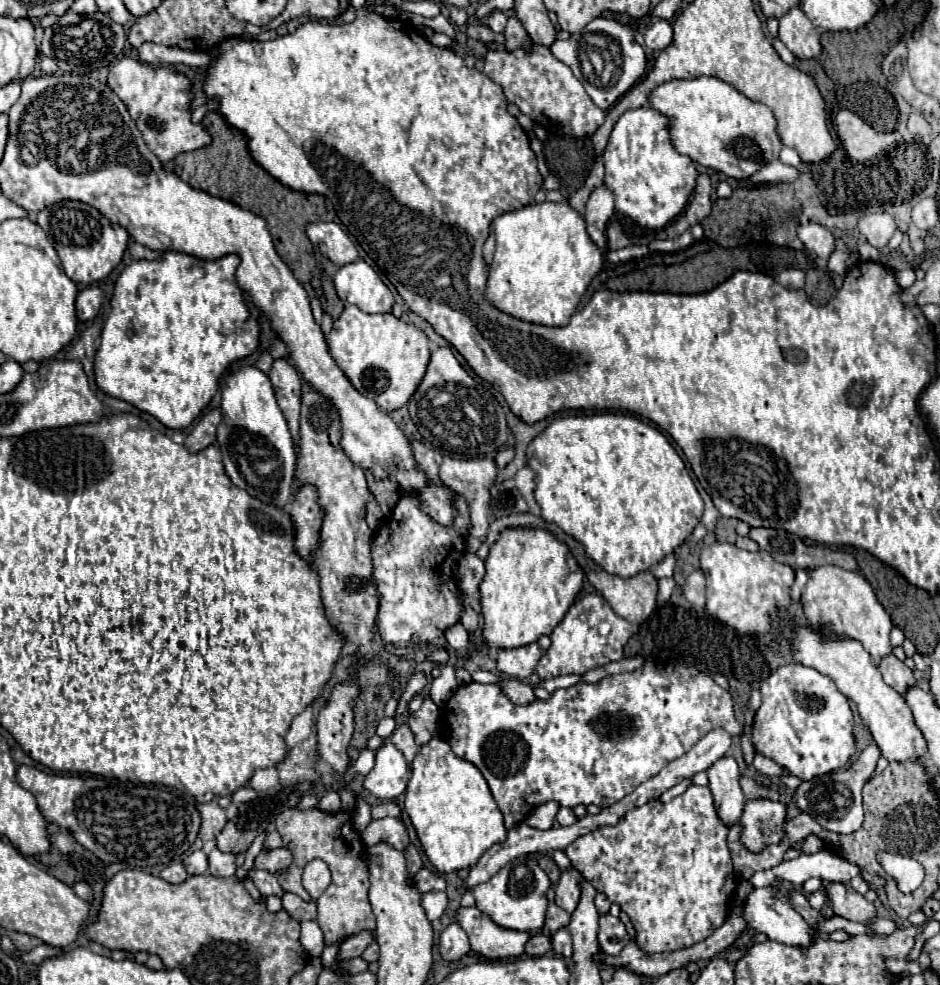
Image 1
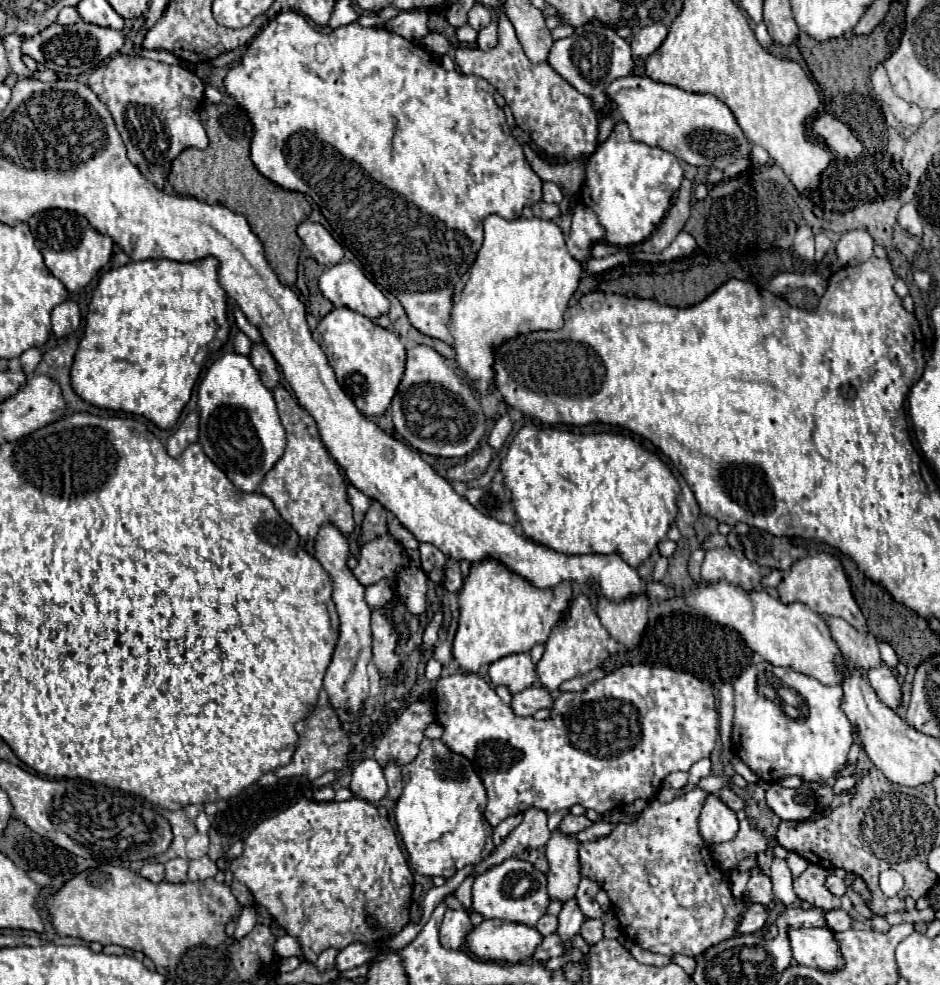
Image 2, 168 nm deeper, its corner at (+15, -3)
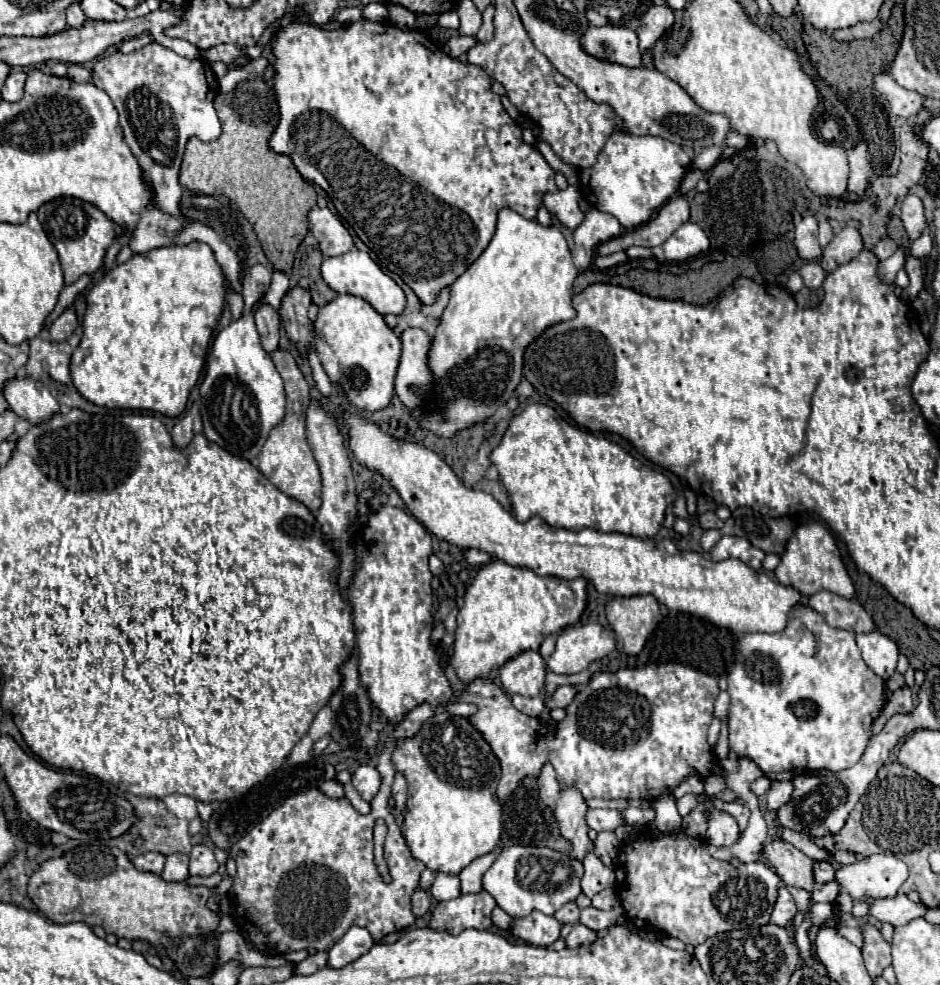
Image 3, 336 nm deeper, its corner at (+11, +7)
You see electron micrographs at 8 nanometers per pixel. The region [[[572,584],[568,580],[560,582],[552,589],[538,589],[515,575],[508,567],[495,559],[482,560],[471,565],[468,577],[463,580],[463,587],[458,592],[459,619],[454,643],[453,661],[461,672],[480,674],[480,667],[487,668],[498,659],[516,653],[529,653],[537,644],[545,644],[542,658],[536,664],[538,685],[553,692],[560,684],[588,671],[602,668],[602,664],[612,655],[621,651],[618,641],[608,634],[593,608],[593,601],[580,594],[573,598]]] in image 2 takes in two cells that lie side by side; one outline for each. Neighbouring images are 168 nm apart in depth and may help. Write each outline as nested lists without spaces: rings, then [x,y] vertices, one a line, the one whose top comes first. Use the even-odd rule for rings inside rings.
[[[495,559],[474,563],[458,592],[460,617],[452,645],[456,666],[461,672],[480,674],[482,665],[487,668],[506,655],[529,653],[534,645],[546,644],[553,627],[567,614],[572,589],[568,580],[552,589],[538,589]]]
[[[580,594],[572,599],[565,617],[553,627],[545,644],[542,658],[536,664],[538,685],[553,692],[560,688],[560,684],[588,671],[602,668],[602,664],[612,655],[621,651],[618,641],[608,634],[593,608],[593,601],[586,595]]]

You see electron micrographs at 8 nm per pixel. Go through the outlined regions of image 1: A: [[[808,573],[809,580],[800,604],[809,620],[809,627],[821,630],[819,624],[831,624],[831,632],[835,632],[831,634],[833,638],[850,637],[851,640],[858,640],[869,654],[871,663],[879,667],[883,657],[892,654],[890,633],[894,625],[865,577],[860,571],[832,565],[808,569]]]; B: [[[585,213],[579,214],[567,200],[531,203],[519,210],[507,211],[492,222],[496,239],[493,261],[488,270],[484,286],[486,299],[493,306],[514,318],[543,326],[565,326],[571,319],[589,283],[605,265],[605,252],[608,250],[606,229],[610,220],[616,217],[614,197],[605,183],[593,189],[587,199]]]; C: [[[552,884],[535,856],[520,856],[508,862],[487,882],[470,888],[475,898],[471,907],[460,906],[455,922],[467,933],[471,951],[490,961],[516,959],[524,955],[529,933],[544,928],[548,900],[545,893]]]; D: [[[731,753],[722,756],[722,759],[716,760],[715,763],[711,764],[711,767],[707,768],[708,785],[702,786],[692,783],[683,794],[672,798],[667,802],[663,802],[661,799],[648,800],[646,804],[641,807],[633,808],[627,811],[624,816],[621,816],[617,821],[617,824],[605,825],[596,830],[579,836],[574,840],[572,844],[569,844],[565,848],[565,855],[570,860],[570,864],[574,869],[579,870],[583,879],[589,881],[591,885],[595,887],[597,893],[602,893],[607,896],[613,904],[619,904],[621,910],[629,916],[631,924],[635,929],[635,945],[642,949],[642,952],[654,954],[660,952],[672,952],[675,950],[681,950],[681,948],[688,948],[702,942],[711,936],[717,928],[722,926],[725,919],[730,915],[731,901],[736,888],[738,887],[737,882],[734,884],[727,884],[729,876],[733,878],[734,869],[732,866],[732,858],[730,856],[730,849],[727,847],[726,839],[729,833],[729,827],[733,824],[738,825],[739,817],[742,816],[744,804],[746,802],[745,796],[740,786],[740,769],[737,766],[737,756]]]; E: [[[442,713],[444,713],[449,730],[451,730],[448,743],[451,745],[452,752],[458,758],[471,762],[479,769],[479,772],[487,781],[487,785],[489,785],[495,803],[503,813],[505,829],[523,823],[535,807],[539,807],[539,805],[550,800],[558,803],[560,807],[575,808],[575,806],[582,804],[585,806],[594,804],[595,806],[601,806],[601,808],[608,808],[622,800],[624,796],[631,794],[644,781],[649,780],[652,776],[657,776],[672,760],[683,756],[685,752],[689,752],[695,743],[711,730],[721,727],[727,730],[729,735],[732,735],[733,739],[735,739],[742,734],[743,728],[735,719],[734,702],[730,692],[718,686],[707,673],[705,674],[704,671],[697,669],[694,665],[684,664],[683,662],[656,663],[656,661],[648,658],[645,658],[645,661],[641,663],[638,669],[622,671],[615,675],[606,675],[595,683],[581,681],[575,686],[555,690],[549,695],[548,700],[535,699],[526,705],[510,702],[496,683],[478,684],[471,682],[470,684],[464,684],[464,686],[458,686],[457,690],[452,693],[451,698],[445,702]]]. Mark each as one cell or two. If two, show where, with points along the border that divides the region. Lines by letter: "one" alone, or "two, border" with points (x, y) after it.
A: one
B: two, border (584, 214), (588, 236), (604, 252)
C: two, border (474, 905), (498, 925), (528, 933)
D: two, border (708, 785), (707, 787), (713, 798), (716, 813), (728, 827)
E: one

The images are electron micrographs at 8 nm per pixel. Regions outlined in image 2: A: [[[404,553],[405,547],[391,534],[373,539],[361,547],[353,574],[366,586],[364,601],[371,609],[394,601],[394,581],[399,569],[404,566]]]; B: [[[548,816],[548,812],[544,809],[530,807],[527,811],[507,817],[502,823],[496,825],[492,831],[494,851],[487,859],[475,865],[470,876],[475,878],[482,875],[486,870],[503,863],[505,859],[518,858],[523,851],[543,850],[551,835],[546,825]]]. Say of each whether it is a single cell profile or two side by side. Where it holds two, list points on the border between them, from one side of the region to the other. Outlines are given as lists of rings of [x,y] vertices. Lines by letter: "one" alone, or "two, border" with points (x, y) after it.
A: two, border (393, 582), (384, 577), (366, 586)
B: two, border (523, 813), (520, 822), (496, 847)

